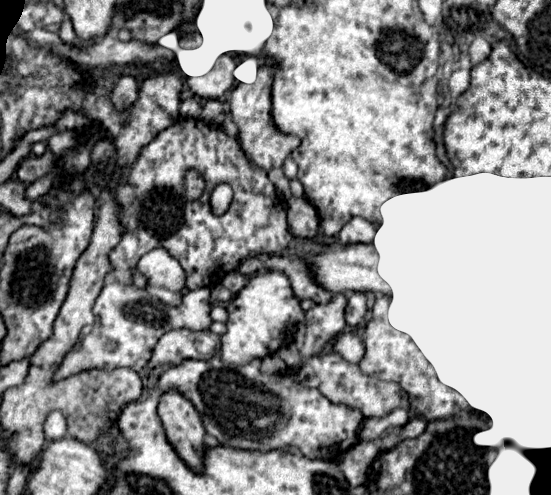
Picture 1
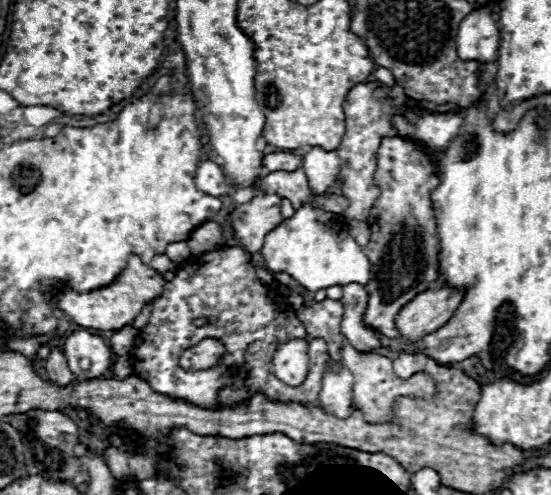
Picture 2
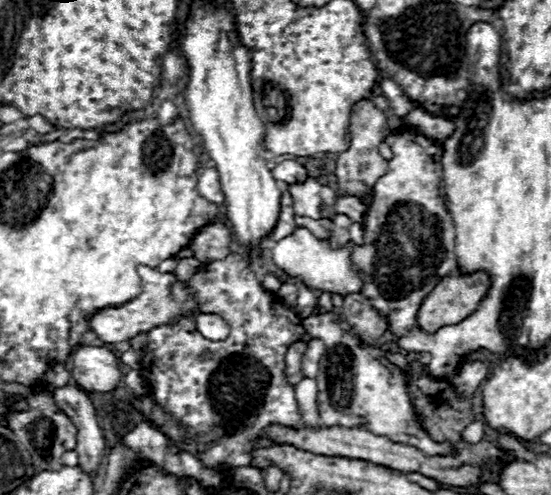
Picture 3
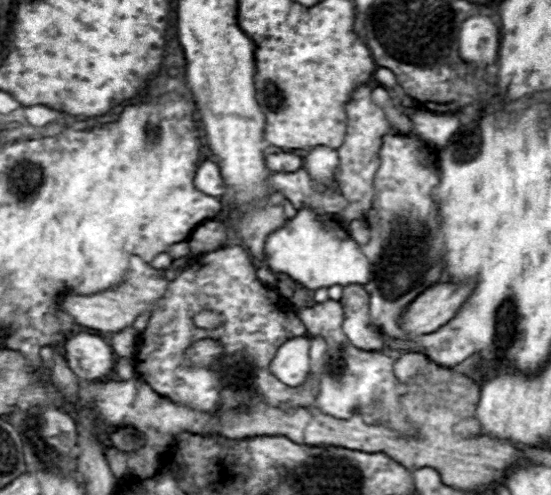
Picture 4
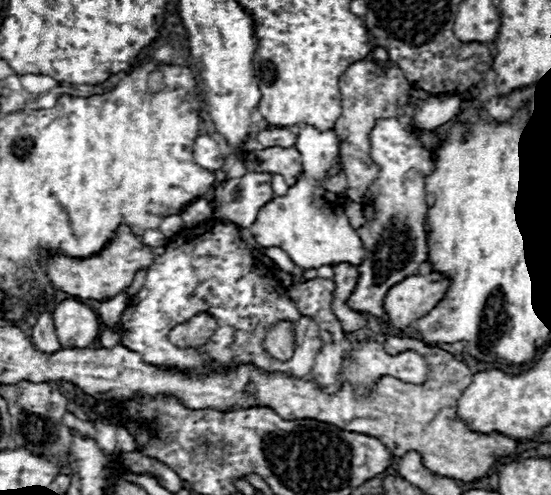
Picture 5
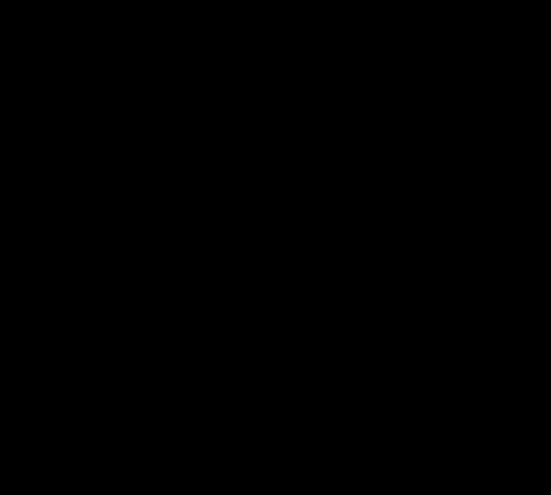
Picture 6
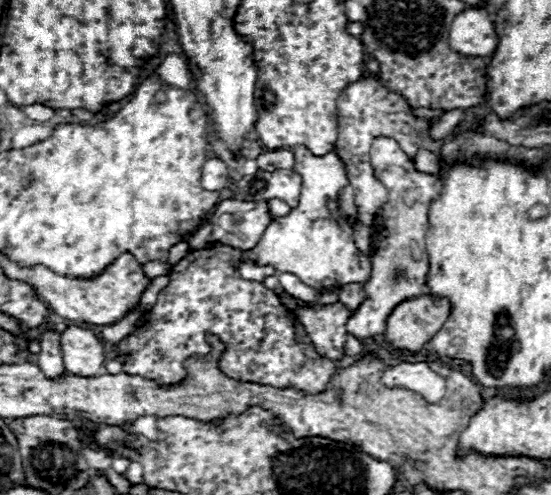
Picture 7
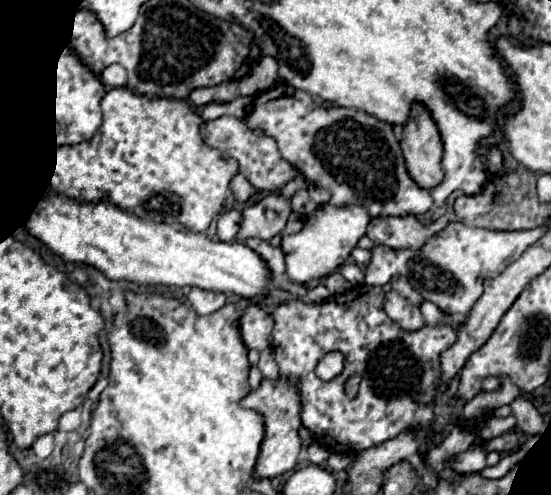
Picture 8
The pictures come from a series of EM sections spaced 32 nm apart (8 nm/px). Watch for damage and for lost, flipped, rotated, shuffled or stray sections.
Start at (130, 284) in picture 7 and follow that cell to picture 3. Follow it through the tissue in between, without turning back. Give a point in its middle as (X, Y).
(161, 295)

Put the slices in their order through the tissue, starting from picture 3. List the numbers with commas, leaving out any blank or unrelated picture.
3, 8, 1, 4, 2, 5, 7

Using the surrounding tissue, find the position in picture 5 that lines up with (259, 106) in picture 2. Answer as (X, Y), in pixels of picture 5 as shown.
(257, 82)

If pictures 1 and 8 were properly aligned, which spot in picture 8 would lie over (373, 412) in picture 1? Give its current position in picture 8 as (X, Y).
(235, 123)

